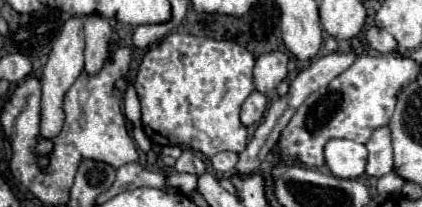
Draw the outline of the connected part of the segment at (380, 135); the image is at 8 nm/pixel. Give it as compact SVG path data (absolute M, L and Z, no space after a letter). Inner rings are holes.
M382 127L376 129L366 143L368 149L368 165L366 175L382 177L392 171L392 143L390 143L390 129Z

